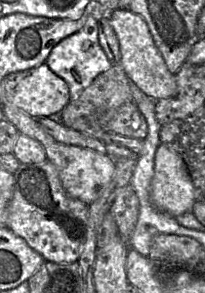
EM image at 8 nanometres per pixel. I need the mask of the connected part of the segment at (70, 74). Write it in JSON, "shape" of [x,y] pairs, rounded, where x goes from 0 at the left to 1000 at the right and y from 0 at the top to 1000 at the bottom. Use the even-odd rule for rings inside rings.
{"shape":[[[454,55],[380,109],[298,137],[244,177],[220,218],[332,290],[341,341],[376,334],[493,249],[551,225],[483,147],[483,78]]]}

